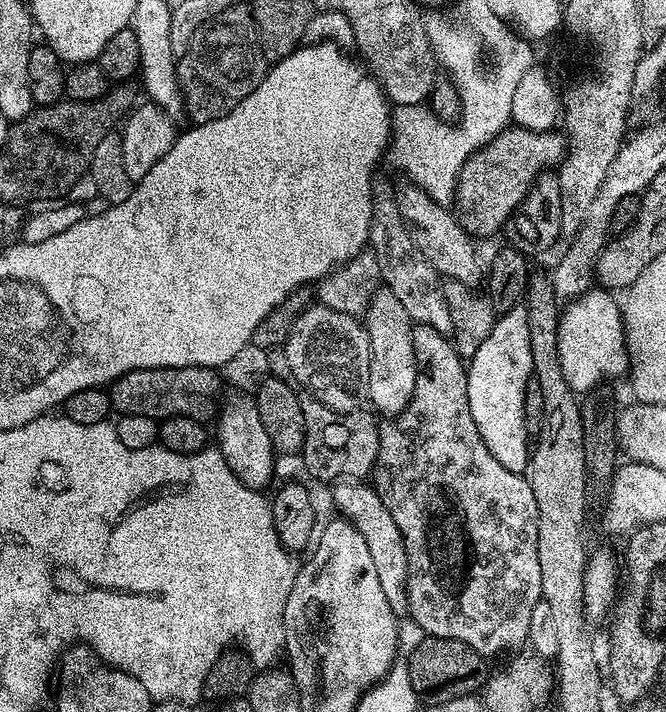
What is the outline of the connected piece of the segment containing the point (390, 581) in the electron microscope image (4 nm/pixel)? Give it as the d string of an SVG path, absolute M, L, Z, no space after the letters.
M336 482L331 485L332 500L336 503L336 512L349 520L358 533L366 540L371 560L378 573L379 585L394 612L404 614L408 611L408 559L406 546L402 542L402 530L398 530L394 518L390 518L390 510L382 506L382 498L375 487L368 482Z

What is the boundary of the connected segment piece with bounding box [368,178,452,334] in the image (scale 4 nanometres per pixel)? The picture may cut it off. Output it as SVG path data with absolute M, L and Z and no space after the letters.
M373 179L372 182L372 221L368 243L378 258L383 287L391 290L394 298L402 302L402 310L406 310L413 325L425 324L438 333L451 333L450 310L446 306L442 277L422 254L422 250L418 250L412 230L404 221L397 189L392 189L386 181L380 179Z

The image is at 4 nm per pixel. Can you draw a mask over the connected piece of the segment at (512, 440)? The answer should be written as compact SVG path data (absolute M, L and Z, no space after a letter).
M527 307L503 313L497 319L494 330L490 330L490 338L478 346L466 367L470 414L474 414L474 426L478 426L482 442L486 442L490 454L494 454L506 470L527 473L530 441L524 425L524 391L526 382L533 375Z

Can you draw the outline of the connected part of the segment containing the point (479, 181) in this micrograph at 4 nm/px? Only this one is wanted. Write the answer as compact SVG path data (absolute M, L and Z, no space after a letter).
M509 126L498 133L488 145L474 153L461 169L457 180L454 199L454 215L464 228L464 231L473 238L492 236L501 231L504 225L512 218L516 207L526 198L532 188L532 183L538 179L545 169L552 170L563 161L568 150L568 138L563 131L527 132L525 128Z

